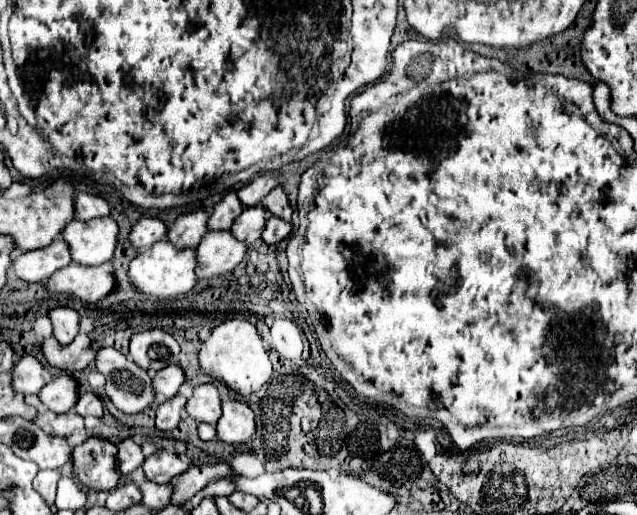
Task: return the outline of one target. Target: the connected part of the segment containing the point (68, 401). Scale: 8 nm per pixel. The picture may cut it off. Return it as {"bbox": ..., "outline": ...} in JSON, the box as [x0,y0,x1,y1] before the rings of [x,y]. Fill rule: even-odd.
{"bbox":[39,374,79,414],"outline":[[[61,374],[61,376],[55,376],[49,384],[45,384],[39,392],[39,398],[41,402],[51,410],[51,412],[57,412],[57,414],[63,414],[67,410],[71,410],[75,406],[75,400],[79,398],[79,392],[77,392],[77,382],[67,376],[67,374]]]}

